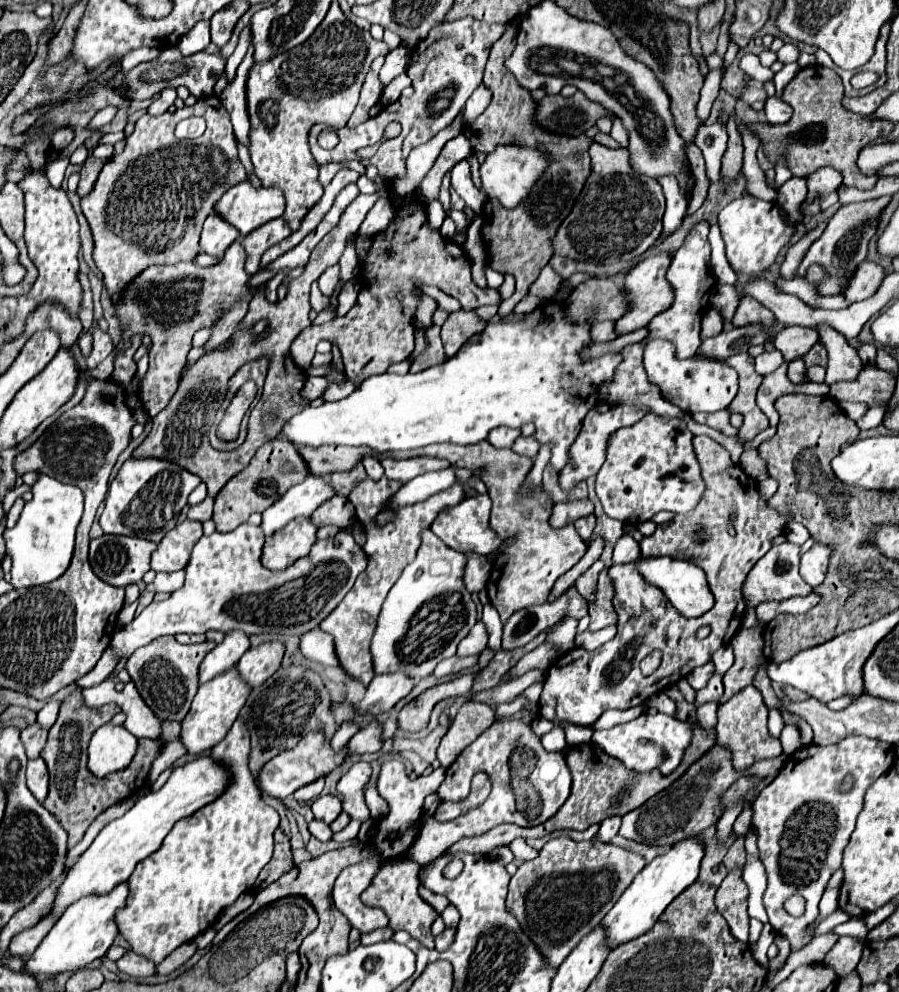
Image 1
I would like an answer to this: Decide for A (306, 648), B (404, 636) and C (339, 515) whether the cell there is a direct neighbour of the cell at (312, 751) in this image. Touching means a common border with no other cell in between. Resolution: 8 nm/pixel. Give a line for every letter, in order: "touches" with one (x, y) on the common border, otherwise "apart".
A: apart
B: apart
C: apart

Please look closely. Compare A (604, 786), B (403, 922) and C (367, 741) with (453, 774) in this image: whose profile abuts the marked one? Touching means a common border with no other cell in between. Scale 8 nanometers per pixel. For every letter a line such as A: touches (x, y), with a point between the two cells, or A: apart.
A: touches (519, 825)
B: touches (413, 860)
C: apart

